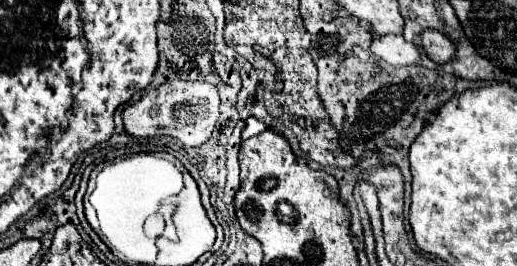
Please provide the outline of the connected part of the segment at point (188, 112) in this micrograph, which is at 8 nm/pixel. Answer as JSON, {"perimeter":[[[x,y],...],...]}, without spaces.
{"perimeter":[[[168,80],[158,88],[146,92],[138,102],[126,106],[122,110],[124,130],[138,138],[152,136],[172,136],[178,138],[184,146],[200,146],[204,144],[218,118],[220,98],[214,84],[208,82],[186,82],[186,80]]]}

